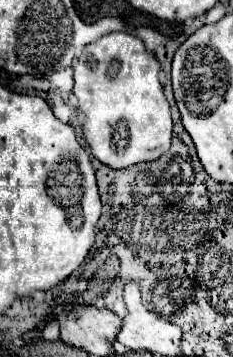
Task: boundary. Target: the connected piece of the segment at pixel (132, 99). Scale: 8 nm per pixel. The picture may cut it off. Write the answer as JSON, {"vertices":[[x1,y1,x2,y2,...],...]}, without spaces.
{"vertices":[[109,33,89,43,77,57,75,87,79,111,85,115,83,139,93,157,119,171,143,161,155,161,171,147,171,111,159,83,159,61,145,51,141,39,129,33]]}

